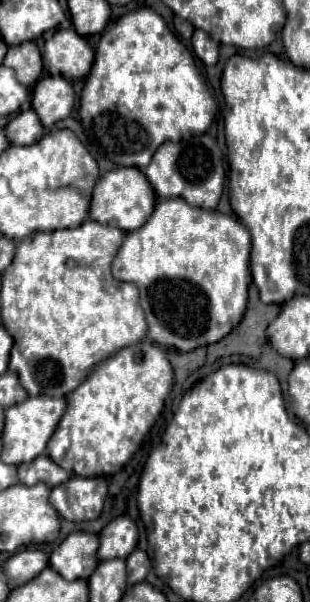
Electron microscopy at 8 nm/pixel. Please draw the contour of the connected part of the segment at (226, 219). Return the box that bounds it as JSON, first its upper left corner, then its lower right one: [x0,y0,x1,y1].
[113,198,249,352]

